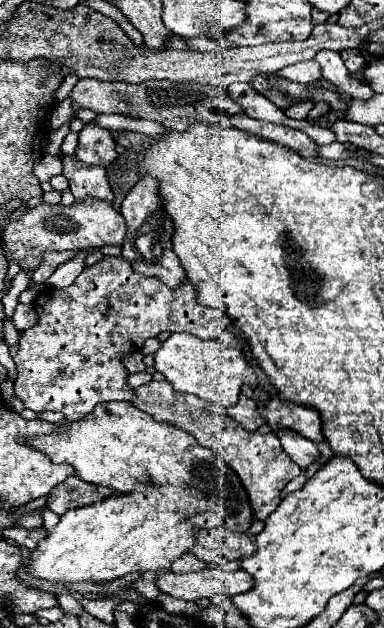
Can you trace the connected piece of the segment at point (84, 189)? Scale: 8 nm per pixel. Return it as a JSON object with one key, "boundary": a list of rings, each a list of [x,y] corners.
{"boundary":[[[62,157],[64,161],[64,175],[70,181],[70,191],[76,197],[76,201],[84,199],[100,199],[106,203],[112,203],[112,189],[106,179],[106,169],[104,167],[86,167],[70,157]]]}

